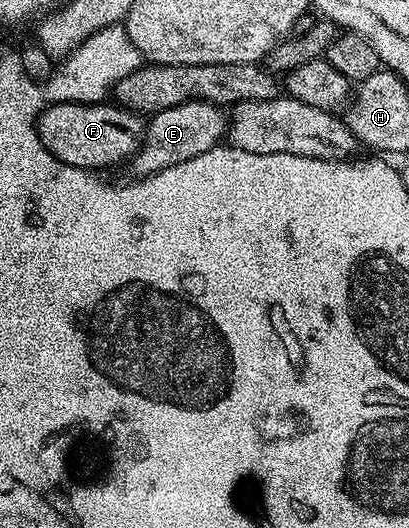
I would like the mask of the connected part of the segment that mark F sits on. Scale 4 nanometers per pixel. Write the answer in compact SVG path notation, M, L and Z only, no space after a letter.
M64 101L59 105L49 105L37 118L37 134L43 147L47 147L47 151L51 151L55 159L71 167L90 171L109 169L120 161L128 162L141 148L145 127L146 122L132 109L116 103L86 105L76 101Z

